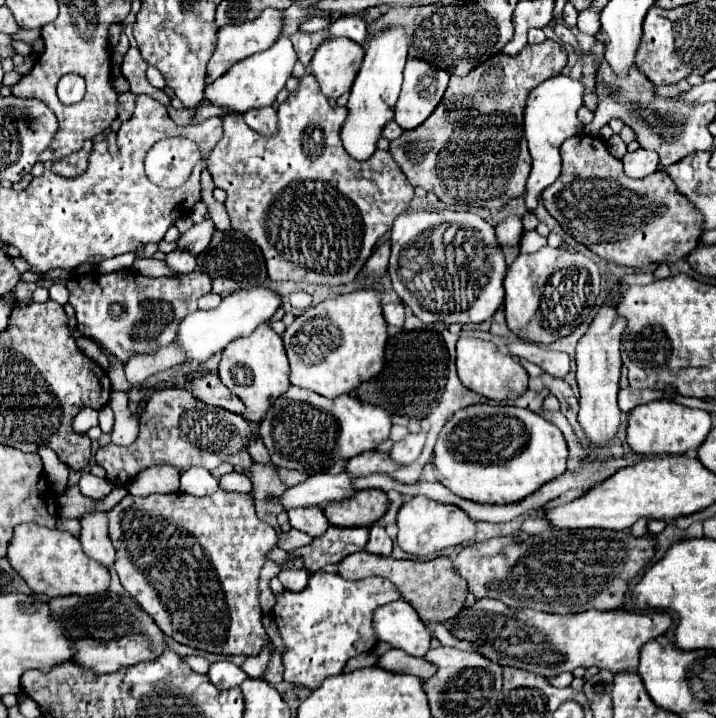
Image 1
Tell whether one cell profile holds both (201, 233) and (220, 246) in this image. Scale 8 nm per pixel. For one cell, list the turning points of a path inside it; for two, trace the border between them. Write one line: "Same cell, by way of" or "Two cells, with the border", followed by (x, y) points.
Two cells, with the border (197, 255), (201, 254), (210, 245), (211, 239), (214, 237), (214, 234), (217, 231)

